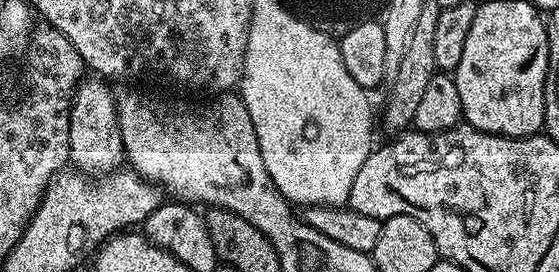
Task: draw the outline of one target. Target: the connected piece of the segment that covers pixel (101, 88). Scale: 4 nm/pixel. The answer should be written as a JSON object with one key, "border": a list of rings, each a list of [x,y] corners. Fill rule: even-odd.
{"border":[[[89,78],[81,79],[80,83],[77,84],[75,92],[72,93],[72,105],[70,106],[70,160],[73,165],[79,171],[86,172],[89,174],[107,174],[109,172],[116,171],[117,168],[121,167],[121,164],[125,161],[124,155],[124,143],[122,142],[122,134],[120,133],[120,127],[118,126],[118,114],[116,113],[116,98],[113,89],[108,89],[109,85],[100,78]]]}

